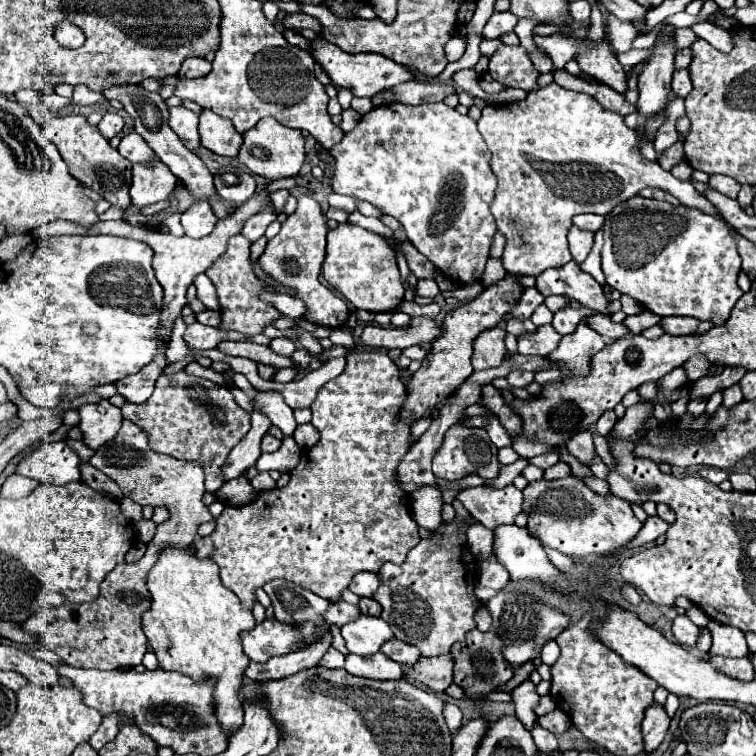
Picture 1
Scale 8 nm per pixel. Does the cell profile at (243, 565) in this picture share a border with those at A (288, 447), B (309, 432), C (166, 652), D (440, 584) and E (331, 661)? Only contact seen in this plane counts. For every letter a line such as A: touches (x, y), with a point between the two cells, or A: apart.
A: touches (297, 462)
B: touches (318, 436)
C: touches (220, 576)
D: touches (403, 560)
E: apart

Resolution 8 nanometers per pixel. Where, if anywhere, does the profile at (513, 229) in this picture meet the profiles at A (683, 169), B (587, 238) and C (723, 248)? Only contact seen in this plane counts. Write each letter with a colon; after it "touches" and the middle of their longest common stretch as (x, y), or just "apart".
A: touches (678, 178)
B: touches (568, 242)
C: touches (700, 210)

